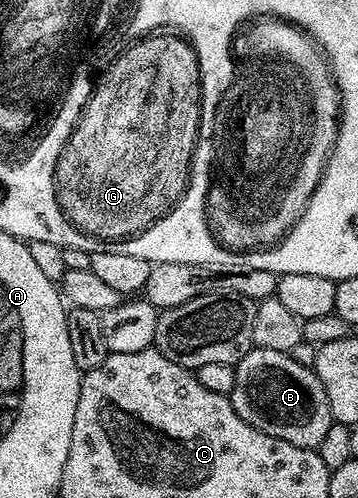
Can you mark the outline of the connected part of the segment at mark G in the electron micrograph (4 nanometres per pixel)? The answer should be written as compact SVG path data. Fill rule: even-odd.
M150 33L136 41L101 72L93 96L79 112L56 166L58 191L69 218L96 235L134 231L154 215L160 215L177 198L177 192L186 189L189 166L195 158L189 139L196 143L199 139L199 131L193 127L193 83L201 83L201 78L192 43L177 33Z

